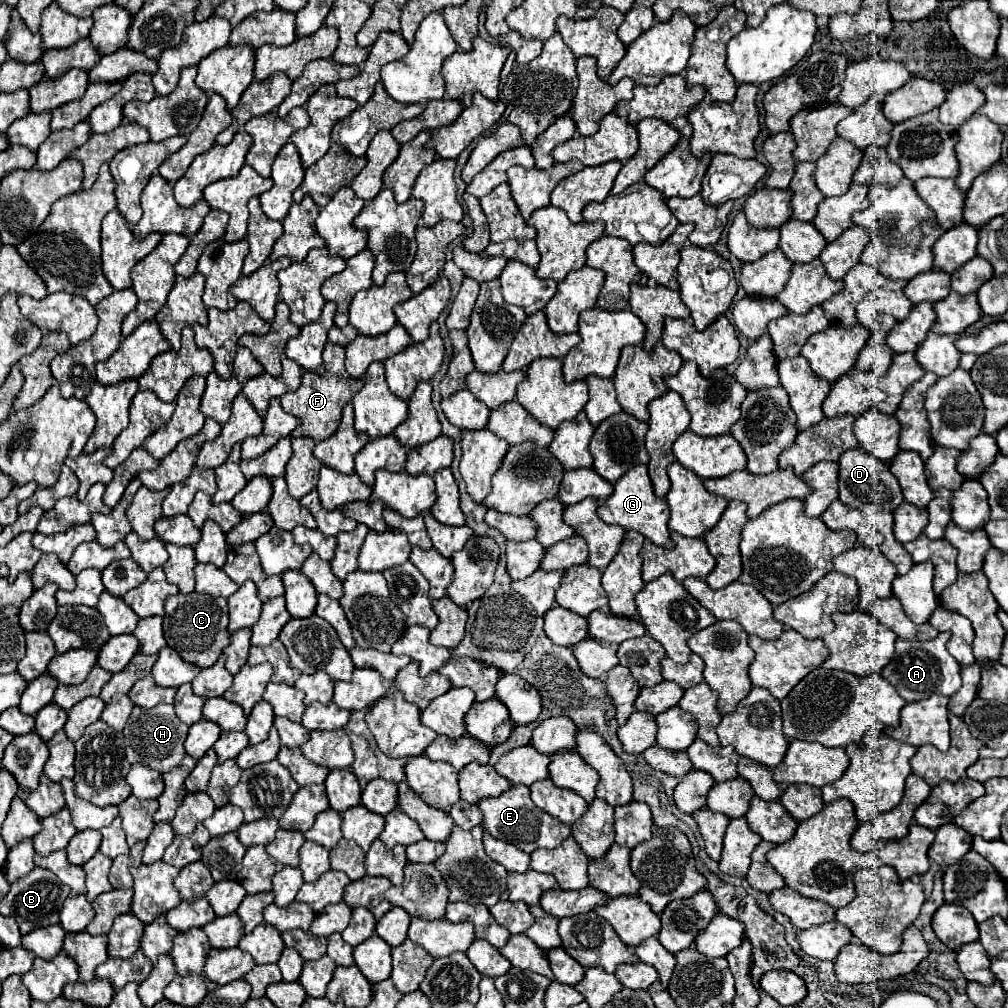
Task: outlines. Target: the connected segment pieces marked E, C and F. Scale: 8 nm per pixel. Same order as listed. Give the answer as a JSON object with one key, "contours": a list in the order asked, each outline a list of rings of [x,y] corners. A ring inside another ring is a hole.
{"contours":[[[[513,786],[497,798],[479,800],[477,806],[485,816],[485,820],[483,820],[485,832],[489,832],[497,840],[511,842],[513,846],[517,846],[519,850],[523,850],[527,854],[535,852],[537,848],[555,848],[571,834],[569,826],[561,824],[559,820],[555,820],[553,816],[549,816],[541,808],[535,808],[527,786]]],[[[199,592],[189,594],[175,594],[169,596],[165,602],[165,616],[163,616],[163,636],[167,646],[179,652],[179,656],[199,668],[207,668],[217,662],[223,648],[229,644],[227,632],[229,616],[227,616],[227,600],[213,598]]],[[[325,344],[323,350],[323,366],[325,372],[323,374],[315,374],[315,372],[305,372],[303,374],[303,382],[299,386],[299,390],[295,392],[287,392],[279,398],[281,406],[285,412],[293,414],[299,418],[299,426],[291,432],[293,438],[301,438],[301,436],[309,436],[315,442],[321,442],[325,438],[329,438],[331,434],[335,434],[339,420],[341,420],[341,412],[343,408],[353,400],[353,396],[363,388],[363,380],[355,380],[351,376],[347,376],[347,370],[343,366],[345,362],[345,348],[337,346],[337,344]]]]}

